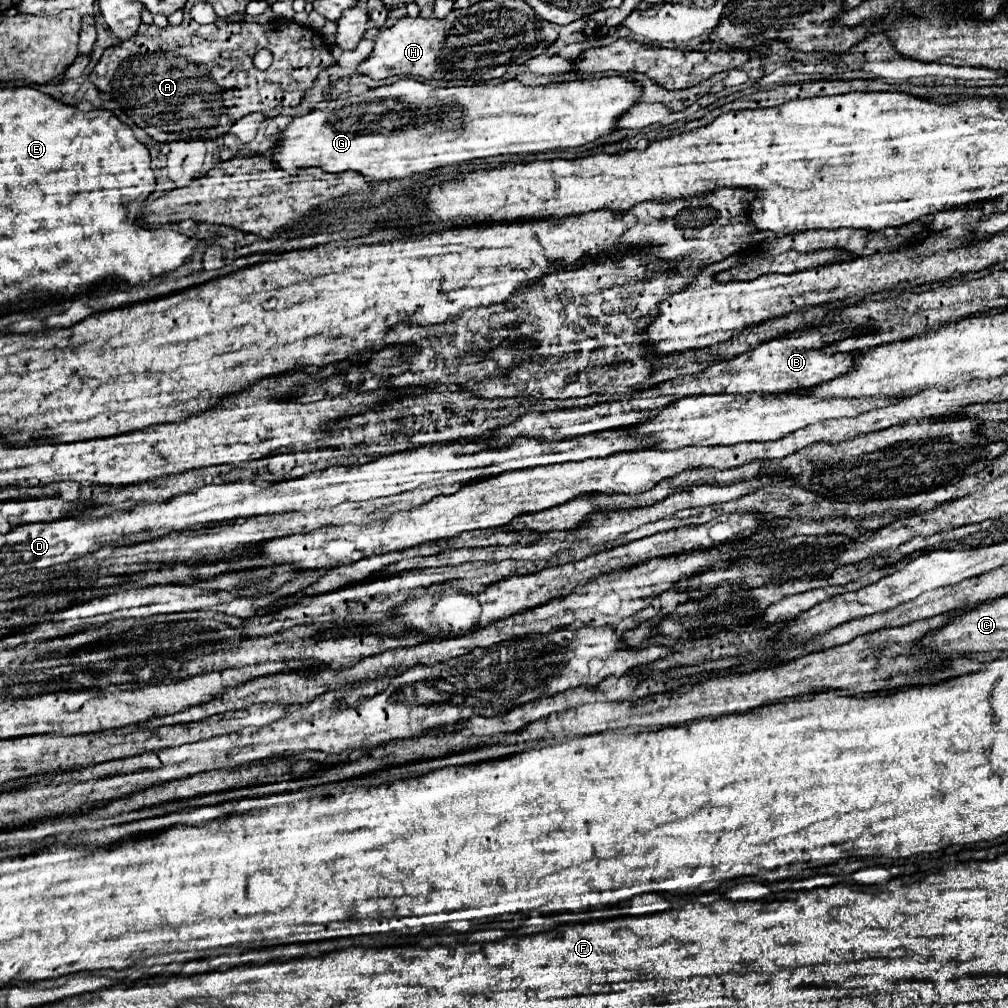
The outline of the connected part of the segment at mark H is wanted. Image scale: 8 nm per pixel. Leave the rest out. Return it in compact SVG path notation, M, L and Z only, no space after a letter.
M457 9L445 17L401 17L393 27L379 29L375 37L375 49L367 61L359 65L359 73L369 75L371 79L385 77L409 77L419 75L425 79L457 79L457 63L465 63L465 57L457 53L457 45L453 45L453 21L457 21Z

